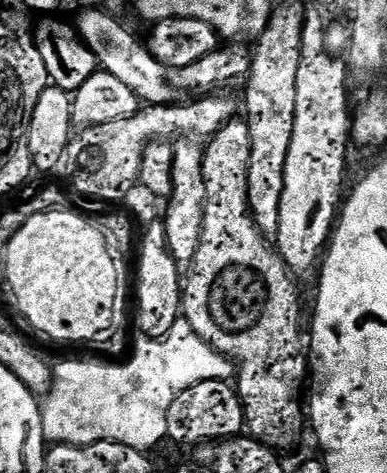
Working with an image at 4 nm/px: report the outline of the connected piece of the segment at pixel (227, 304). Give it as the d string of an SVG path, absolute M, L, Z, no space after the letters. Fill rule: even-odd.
M244 118L231 120L230 123L221 126L217 132L210 137L204 148L204 161L202 162L202 174L206 178L206 206L202 218L202 236L198 242L198 250L194 254L190 265L190 271L182 284L182 316L194 326L194 334L202 338L213 348L215 352L221 352L233 365L238 366L234 376L234 387L240 393L240 401L244 403L244 423L247 435L267 448L284 454L287 448L292 448L300 440L304 428L306 432L306 408L300 405L300 391L305 391L306 377L310 372L310 360L306 355L306 348L300 345L300 296L296 293L296 284L293 273L289 272L284 264L284 259L275 247L260 233L256 225L256 219L248 210L248 167L250 166L250 130L248 121Z

